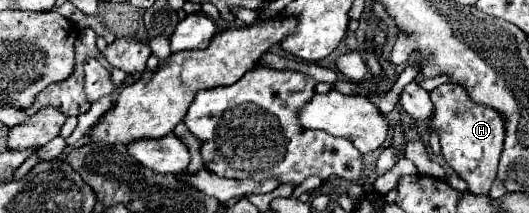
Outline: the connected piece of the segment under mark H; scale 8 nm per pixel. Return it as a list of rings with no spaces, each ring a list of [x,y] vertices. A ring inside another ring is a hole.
[[[442,84],[432,92],[430,97],[434,106],[434,116],[430,118],[430,130],[438,130],[442,156],[446,162],[456,170],[460,178],[468,182],[468,190],[474,194],[488,194],[496,170],[498,158],[502,152],[504,142],[504,120],[492,108],[482,104],[474,104],[462,86],[456,84]]]

